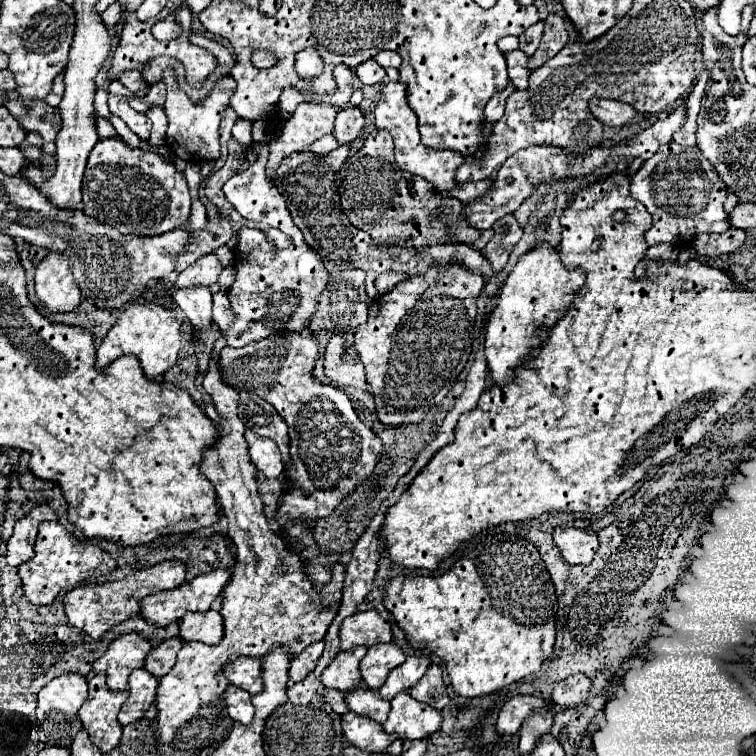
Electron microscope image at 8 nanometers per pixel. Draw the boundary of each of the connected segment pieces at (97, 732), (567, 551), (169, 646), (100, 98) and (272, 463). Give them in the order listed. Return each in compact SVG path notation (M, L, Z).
M96 673L94 677L90 677L88 685L90 693L80 707L78 717L92 737L94 745L102 753L108 753L120 743L122 737L122 725L116 721L116 715L124 705L128 691L110 691L104 673Z
M554 529L554 543L560 549L560 555L570 565L590 565L592 557L598 549L596 533L580 531L580 529Z
M172 637L166 639L162 643L158 643L156 647L150 649L148 657L146 657L146 669L154 675L154 677L162 677L164 673L168 673L168 669L176 663L176 655L182 647L182 639L180 637Z
M104 89L96 91L96 115L104 117L104 119L110 117L110 111L108 111L108 91L104 91Z
M246 429L244 439L248 441L250 447L250 461L256 465L256 469L260 473L264 473L268 479L272 477L280 477L280 473L284 471L284 463L280 459L280 451L278 445L270 439L264 439L260 435L256 435L254 431Z

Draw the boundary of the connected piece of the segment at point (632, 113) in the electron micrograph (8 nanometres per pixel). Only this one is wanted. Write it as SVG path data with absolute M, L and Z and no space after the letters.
M594 97L590 101L590 109L596 119L600 119L602 123L606 123L610 127L622 127L628 123L642 123L642 121L650 119L648 113L640 113L624 101L608 101L608 99Z

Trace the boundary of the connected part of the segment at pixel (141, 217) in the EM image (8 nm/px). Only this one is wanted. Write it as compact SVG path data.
M110 137L110 139L100 139L90 151L88 165L84 171L84 181L82 181L82 203L84 203L86 215L118 229L120 233L160 235L160 233L176 229L176 221L178 221L178 227L188 223L192 200L184 175L176 171L174 165L166 163L160 155L134 149L126 145L122 139Z

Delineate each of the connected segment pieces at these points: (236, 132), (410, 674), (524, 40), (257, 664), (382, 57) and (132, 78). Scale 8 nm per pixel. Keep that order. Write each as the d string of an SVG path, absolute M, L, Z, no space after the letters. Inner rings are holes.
M248 119L238 121L232 129L232 139L236 139L240 145L250 145L252 143L250 129L252 129L252 121L248 121Z
M406 657L406 661L398 667L394 667L388 673L386 683L378 689L378 695L386 701L392 701L400 691L408 691L412 689L412 685L416 685L416 681L426 673L426 669L432 665L432 661L428 657Z
M538 21L538 23L534 23L532 27L528 27L528 29L518 37L518 39L520 39L520 49L522 49L524 53L534 55L534 51L536 51L538 45L540 45L540 39L542 39L542 27L544 27L544 23Z
M238 657L224 667L224 675L230 679L232 685L248 691L250 695L256 695L264 689L262 659L258 657Z
M380 51L376 57L374 57L384 69L386 67L398 67L402 63L402 57L396 53L396 51Z
M126 71L118 77L132 93L138 93L138 91L148 91L148 83L142 79L142 75L138 71Z

